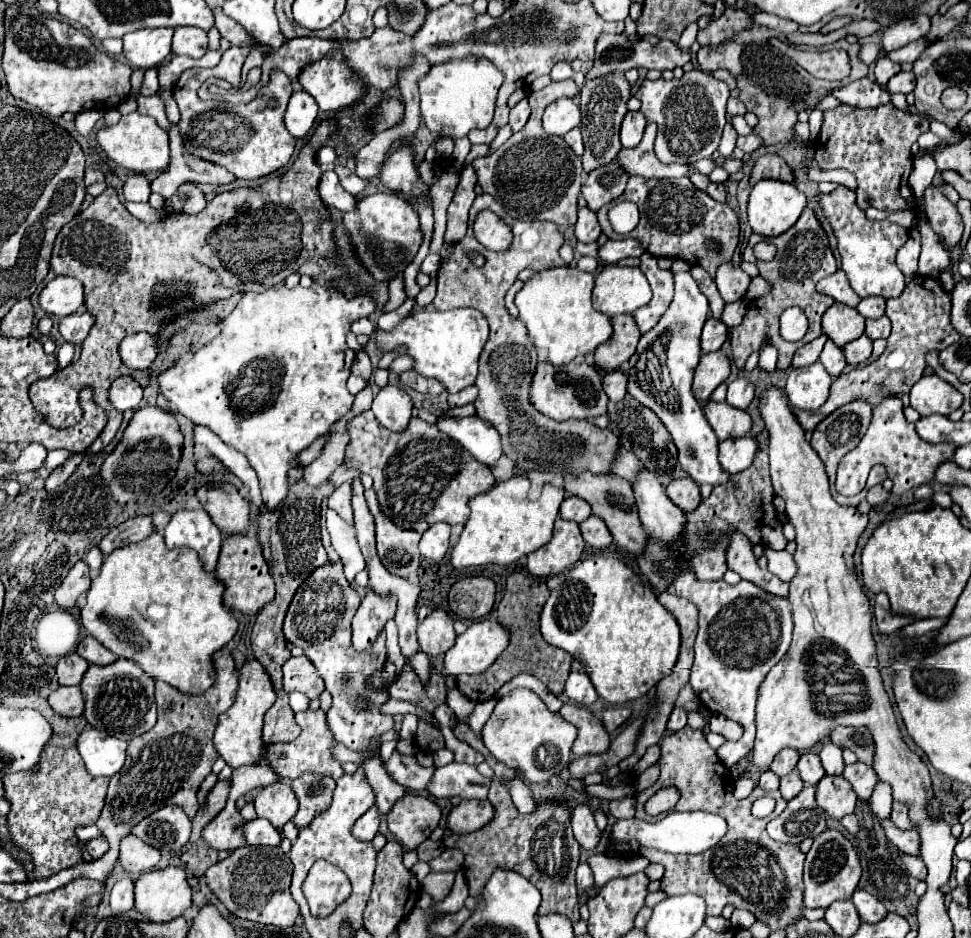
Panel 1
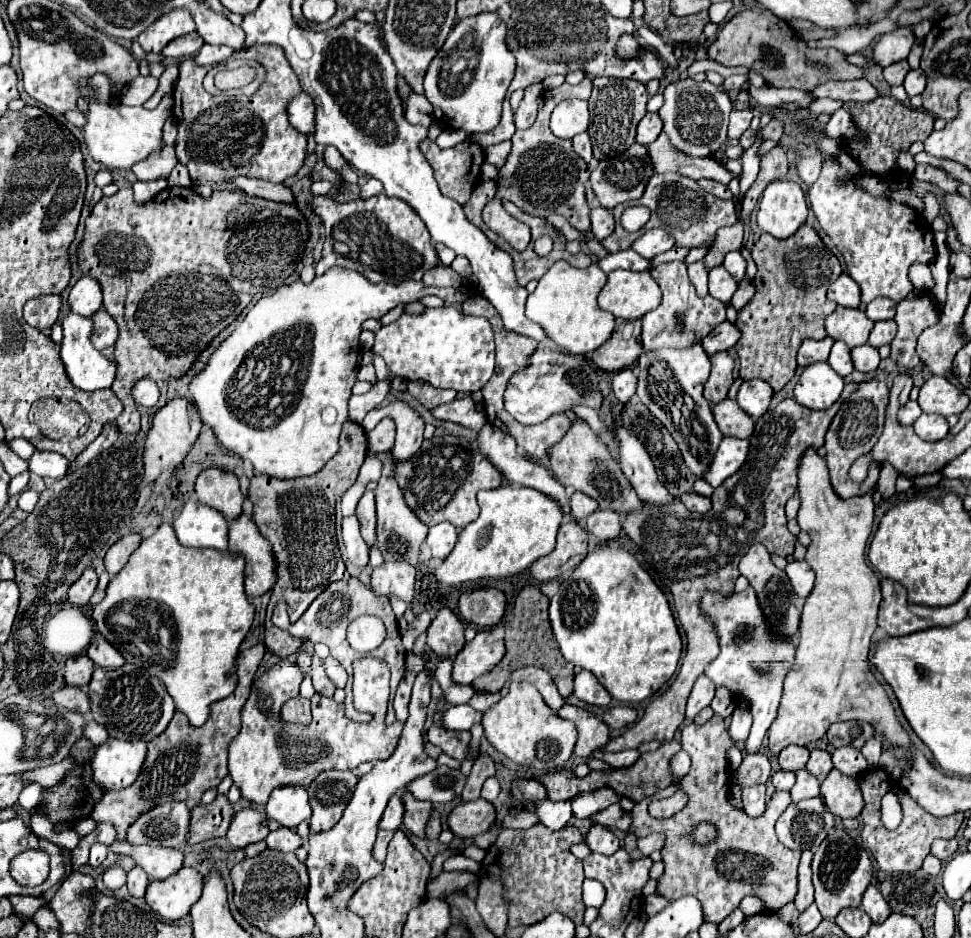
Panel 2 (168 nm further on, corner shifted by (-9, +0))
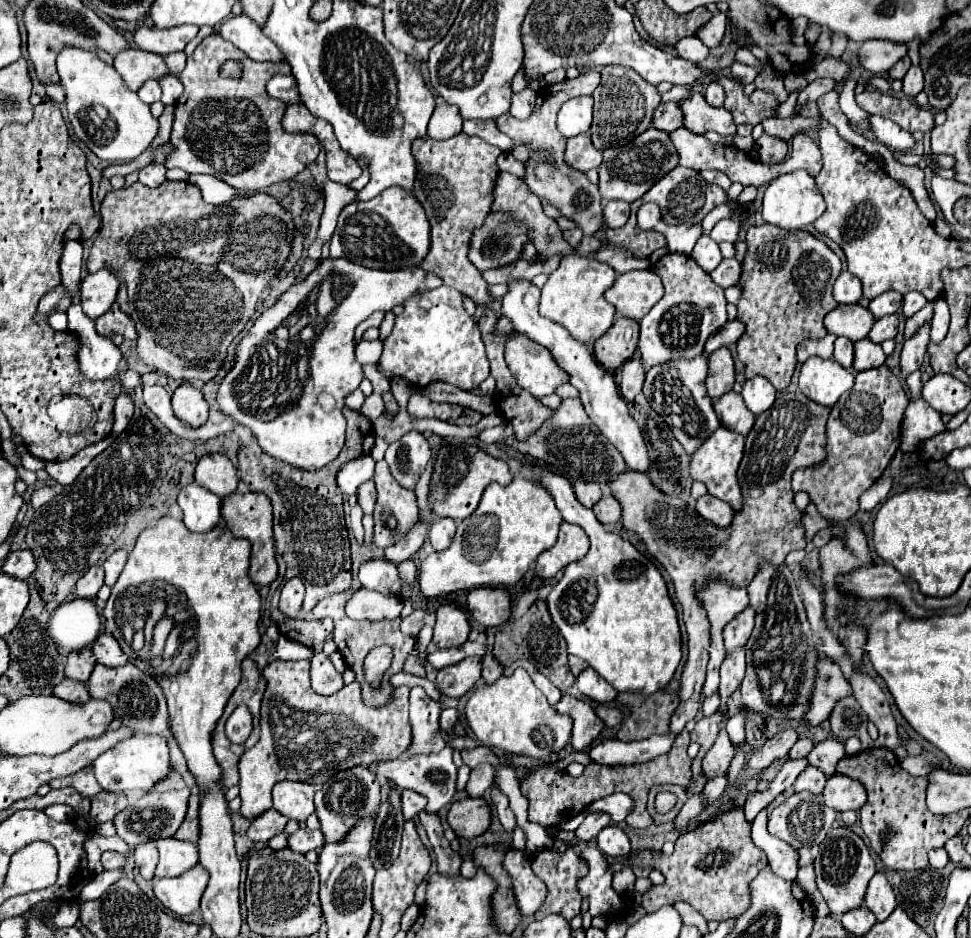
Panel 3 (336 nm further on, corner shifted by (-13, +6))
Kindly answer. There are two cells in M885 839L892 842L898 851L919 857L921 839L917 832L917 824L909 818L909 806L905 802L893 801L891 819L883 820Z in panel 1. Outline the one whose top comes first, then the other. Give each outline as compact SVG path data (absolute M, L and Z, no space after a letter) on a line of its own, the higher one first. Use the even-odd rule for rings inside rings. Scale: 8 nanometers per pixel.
M893 801L891 819L899 830L917 829L917 824L909 818L909 806L905 802Z
M892 819L883 820L880 824L882 829L884 829L885 839L892 842L892 845L898 851L919 857L921 839L917 829L899 830L892 822Z

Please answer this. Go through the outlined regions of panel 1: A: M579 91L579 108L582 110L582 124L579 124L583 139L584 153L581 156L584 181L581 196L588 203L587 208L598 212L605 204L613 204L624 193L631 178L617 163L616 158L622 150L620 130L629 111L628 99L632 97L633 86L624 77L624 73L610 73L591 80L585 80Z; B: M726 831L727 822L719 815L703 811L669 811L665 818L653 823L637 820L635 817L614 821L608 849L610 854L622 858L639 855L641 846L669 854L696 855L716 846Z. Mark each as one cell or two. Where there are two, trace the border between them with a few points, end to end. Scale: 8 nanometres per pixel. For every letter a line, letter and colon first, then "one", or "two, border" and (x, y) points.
A: two, border (615, 159), (598, 165), (584, 174)
B: one

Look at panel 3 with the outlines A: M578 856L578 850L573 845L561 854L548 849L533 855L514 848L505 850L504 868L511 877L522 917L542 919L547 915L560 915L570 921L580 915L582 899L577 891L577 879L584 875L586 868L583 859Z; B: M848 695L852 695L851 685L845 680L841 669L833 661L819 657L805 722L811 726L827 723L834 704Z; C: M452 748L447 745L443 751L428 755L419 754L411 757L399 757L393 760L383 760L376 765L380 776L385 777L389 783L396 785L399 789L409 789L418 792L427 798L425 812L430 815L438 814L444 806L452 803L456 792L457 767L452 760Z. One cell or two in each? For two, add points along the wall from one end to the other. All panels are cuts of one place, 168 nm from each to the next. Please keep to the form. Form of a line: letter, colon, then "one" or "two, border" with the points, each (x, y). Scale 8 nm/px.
A: two, border (530, 855), (532, 870), (544, 882), (547, 888), (544, 901), (533, 914), (534, 916)
B: one
C: one

